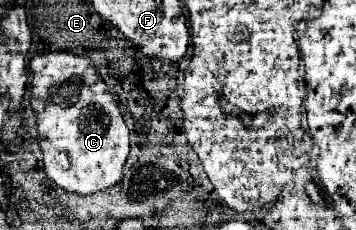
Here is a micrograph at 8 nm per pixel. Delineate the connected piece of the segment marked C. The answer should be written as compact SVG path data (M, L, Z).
M72 52L38 54L30 62L30 108L36 114L44 172L60 188L76 194L102 192L122 180L128 156L128 128L88 56Z

